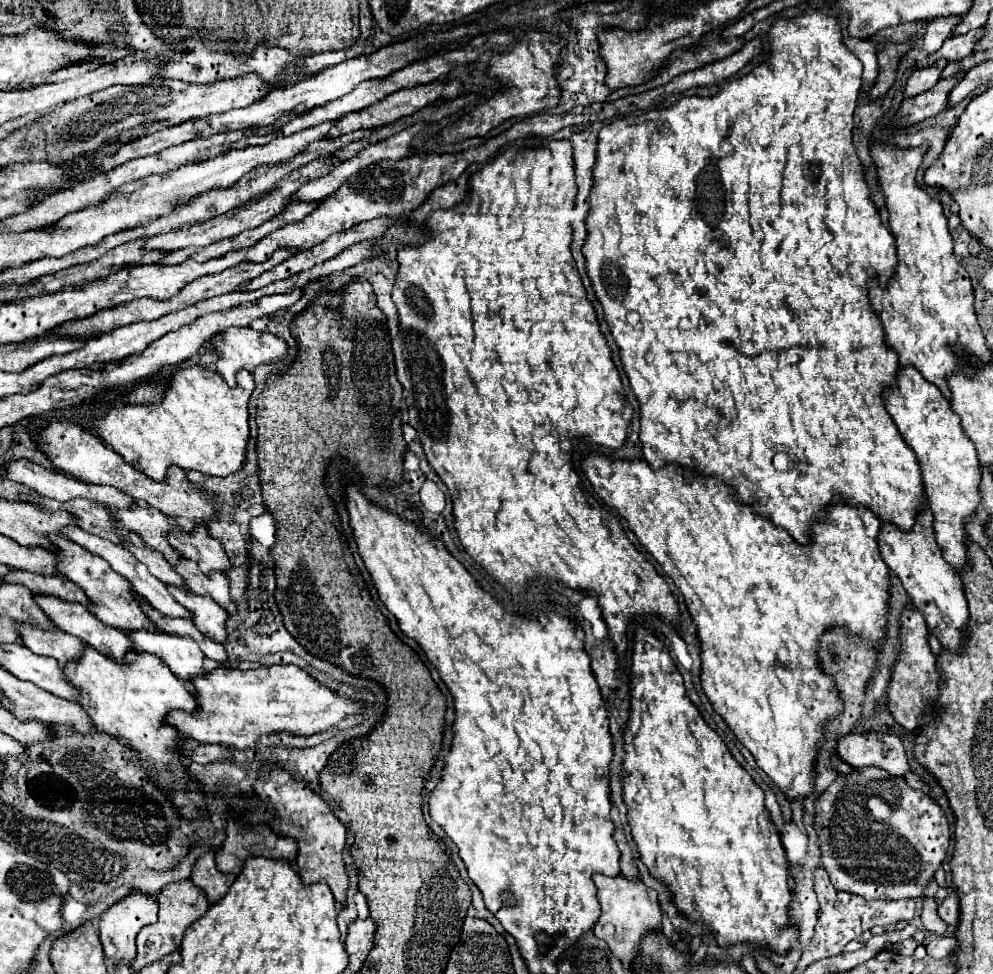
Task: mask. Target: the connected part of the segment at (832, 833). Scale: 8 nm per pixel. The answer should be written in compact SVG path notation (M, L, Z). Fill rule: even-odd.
M864 767L850 775L840 775L816 801L814 827L818 831L822 865L834 887L864 899L886 901L922 897L928 881L934 879L934 873L942 867L952 839L942 807L924 791L912 789L906 779L894 777L880 767Z

